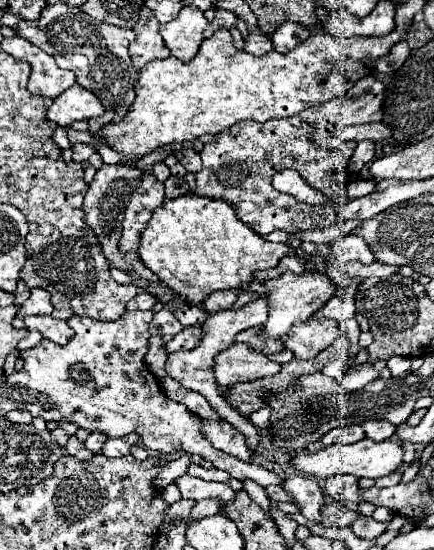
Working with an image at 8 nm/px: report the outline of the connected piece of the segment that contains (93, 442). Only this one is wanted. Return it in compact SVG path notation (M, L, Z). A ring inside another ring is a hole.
M94 432L94 434L90 434L90 436L88 436L88 440L86 440L84 444L86 444L86 448L90 448L90 452L94 452L94 454L96 454L96 452L100 452L100 450L102 450L102 444L106 442L106 438L108 438L106 434Z

